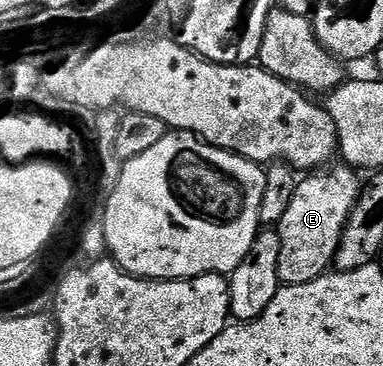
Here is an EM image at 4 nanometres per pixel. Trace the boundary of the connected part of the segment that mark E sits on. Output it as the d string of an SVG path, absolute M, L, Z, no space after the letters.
M334 163L329 167L323 167L317 171L311 172L309 175L303 176L299 180L298 186L296 187L296 195L292 195L292 204L288 206L288 211L284 214L284 219L279 221L276 228L280 235L280 267L278 268L278 280L282 285L299 285L300 283L312 283L312 279L317 277L323 277L325 273L333 266L334 256L336 251L340 247L340 239L344 235L344 227L348 223L348 219L352 215L352 211L358 203L358 198L363 193L363 182L358 182L359 174L355 172L351 166L345 163Z

